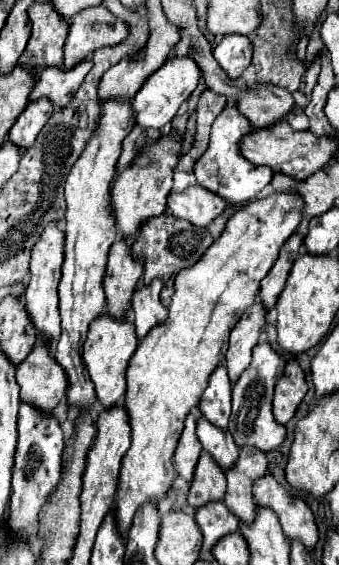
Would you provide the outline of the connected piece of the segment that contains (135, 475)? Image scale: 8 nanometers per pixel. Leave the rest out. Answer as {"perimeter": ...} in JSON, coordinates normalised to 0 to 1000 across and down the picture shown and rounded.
{"perimeter":[[[805,340],[782,350],[758,350],[676,386],[646,425],[634,425],[611,439],[611,446],[581,467],[534,478],[528,488],[516,488],[516,520],[499,542],[499,563],[481,573],[457,577],[410,605],[369,662],[375,665],[369,726],[381,733],[386,754],[386,793],[375,796],[357,818],[351,864],[339,881],[339,924],[363,952],[375,952],[375,938],[386,935],[404,899],[422,896],[422,888],[469,892],[475,881],[487,881],[487,874],[504,867],[510,850],[522,846],[510,832],[510,807],[516,789],[528,782],[528,768],[540,765],[540,747],[563,722],[587,715],[587,704],[617,680],[617,662],[652,644],[676,612],[681,581],[717,559],[729,542],[752,535],[764,499],[776,496],[776,488],[788,488],[788,481],[799,478],[823,453],[823,442],[853,425],[853,418],[876,411],[894,386],[900,386],[894,350],[882,350],[882,343],[870,340],[841,343]]]}

